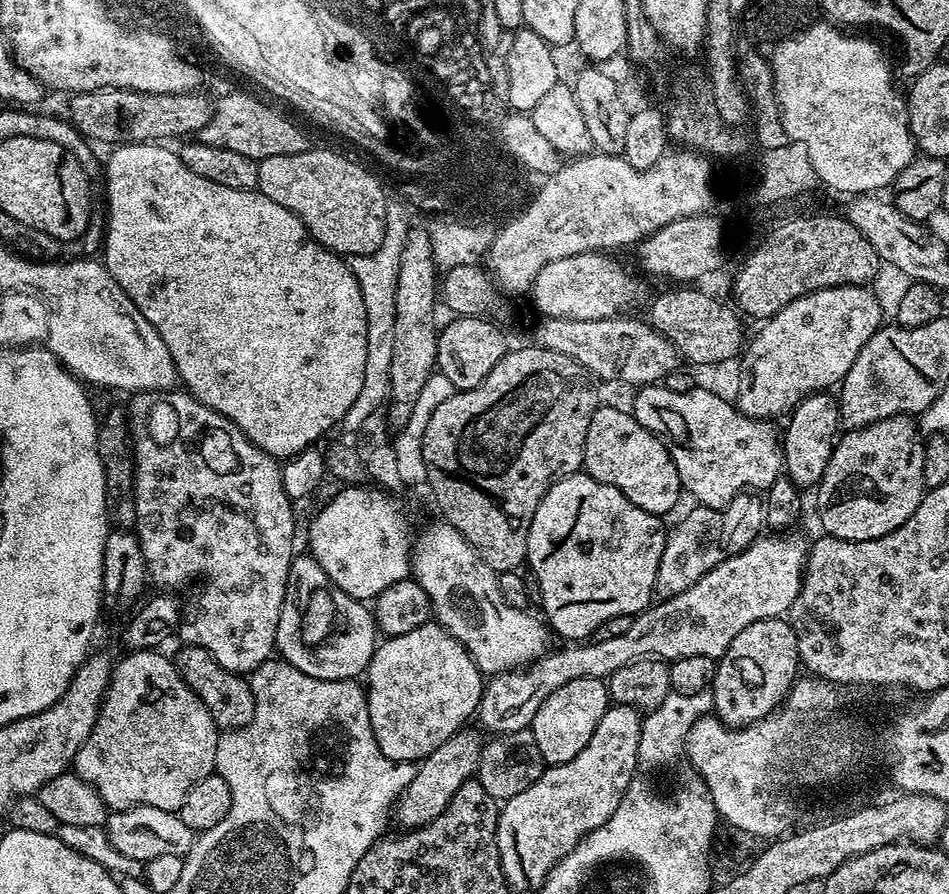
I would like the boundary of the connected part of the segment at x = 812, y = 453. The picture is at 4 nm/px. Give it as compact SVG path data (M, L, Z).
M813 394L803 400L797 408L793 408L787 417L788 429L783 429L784 472L796 487L801 490L815 489L819 485L822 474L826 474L826 466L832 457L834 441L841 427L840 410L835 399L828 394Z

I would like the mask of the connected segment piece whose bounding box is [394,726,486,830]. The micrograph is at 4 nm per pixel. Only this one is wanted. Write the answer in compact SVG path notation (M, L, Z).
M465 727L450 738L446 738L446 742L442 742L442 746L434 750L434 754L419 761L414 778L410 778L410 786L402 790L394 805L394 820L396 818L400 823L401 829L420 828L423 824L429 824L431 820L438 818L438 814L446 810L450 798L458 794L460 787L479 773L480 755L486 740L475 727L473 728Z

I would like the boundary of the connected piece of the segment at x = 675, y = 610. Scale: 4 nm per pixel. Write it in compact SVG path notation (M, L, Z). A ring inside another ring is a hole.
M792 530L787 534L764 534L759 540L753 541L748 548L737 556L714 566L709 573L698 579L688 590L676 597L661 599L644 609L633 619L630 630L618 638L606 638L606 642L576 642L564 646L558 652L549 651L547 655L524 667L512 671L498 673L484 685L484 693L478 709L479 727L488 734L513 732L531 725L534 714L538 714L538 706L558 690L558 686L566 686L566 682L574 682L574 678L594 678L604 680L614 674L614 670L622 670L635 660L662 660L671 662L678 658L694 658L695 656L710 656L719 658L724 651L754 622L775 620L783 617L792 609L794 598L798 598L800 587L804 585L804 570L808 563L809 541L799 536L799 531Z

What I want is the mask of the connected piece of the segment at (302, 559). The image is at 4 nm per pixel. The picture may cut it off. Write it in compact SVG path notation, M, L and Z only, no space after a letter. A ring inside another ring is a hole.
M311 554L293 555L286 598L278 618L275 651L302 674L323 680L356 680L363 677L378 647L373 609L365 601L350 598L318 566Z

